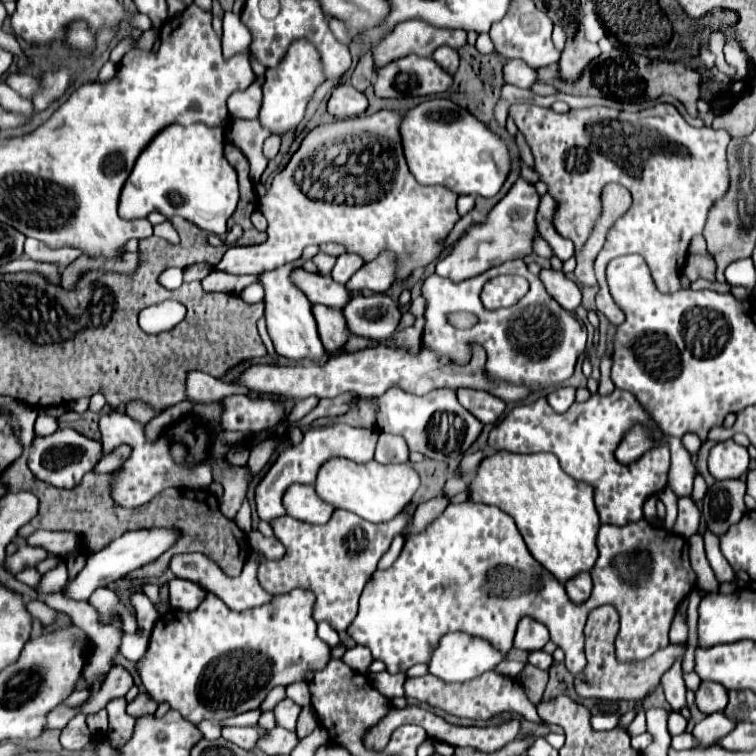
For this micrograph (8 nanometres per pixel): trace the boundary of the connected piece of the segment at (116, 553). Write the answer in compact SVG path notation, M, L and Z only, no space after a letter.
M157 528L157 530L135 530L131 534L123 534L121 538L113 540L105 550L101 552L95 552L95 554L89 554L87 556L87 564L85 568L65 586L65 596L69 600L75 600L75 602L87 602L89 596L97 590L97 588L103 588L103 586L109 586L113 582L117 582L119 578L127 576L131 570L135 568L141 568L145 566L147 562L153 562L161 552L165 552L177 538L177 530L163 530Z

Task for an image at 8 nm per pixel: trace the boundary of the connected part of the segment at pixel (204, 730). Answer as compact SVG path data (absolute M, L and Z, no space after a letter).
M206 720L201 722L197 727L205 739L215 740L221 737L221 728L215 722Z

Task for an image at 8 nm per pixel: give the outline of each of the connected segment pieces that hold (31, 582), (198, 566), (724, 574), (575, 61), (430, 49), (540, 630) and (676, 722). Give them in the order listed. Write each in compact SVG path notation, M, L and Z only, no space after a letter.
M29 568L29 570L23 570L21 574L17 574L15 576L19 582L23 582L23 584L27 584L27 586L35 586L37 582L39 582L39 578L41 578L41 574L35 570L35 568Z
M257 550L251 552L249 560L247 560L245 566L243 566L243 574L239 574L237 578L227 578L227 576L219 570L219 566L217 566L213 560L205 558L203 554L177 554L177 556L171 558L171 566L169 566L169 568L171 568L171 572L173 572L177 578L191 580L191 582L203 586L207 592L213 592L215 596L219 596L231 610L235 610L235 612L245 612L245 610L251 610L251 608L255 608L255 606L265 606L265 604L269 604L269 602L273 600L273 596L267 594L267 592L261 588L259 580L257 580L257 570L259 570L259 564L261 564L261 562L263 562L263 556L261 556Z
M705 532L703 538L705 538L705 554L707 554L707 560L709 560L715 576L717 576L717 580L719 580L719 582L736 581L738 587L743 588L746 585L745 582L733 574L729 562L727 562L725 556L721 554L719 538L717 538L715 534L709 534L709 532Z
M581 40L581 46L567 46L561 54L561 62L559 62L559 78L563 82L571 82L575 84L583 72L587 70L587 66L601 54L597 44L589 44L585 40Z
M407 20L395 26L395 30L375 48L375 66L385 66L397 58L417 54L431 56L439 46L447 44L451 48L461 48L467 40L465 30L445 30L437 28L425 20Z
M521 618L515 634L515 648L533 652L533 650L543 650L543 646L549 642L549 630L535 618Z
M671 712L671 714L669 714L669 732L671 732L671 736L683 734L685 728L687 728L687 720L685 720L681 714Z

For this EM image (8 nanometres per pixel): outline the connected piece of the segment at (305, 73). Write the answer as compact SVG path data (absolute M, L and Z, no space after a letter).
M301 38L295 40L285 58L279 62L279 66L269 68L265 72L265 84L263 84L263 106L259 112L261 124L269 128L273 134L283 134L287 130L295 130L307 112L309 102L313 100L315 90L325 82L325 72L321 64L321 56L313 42Z

